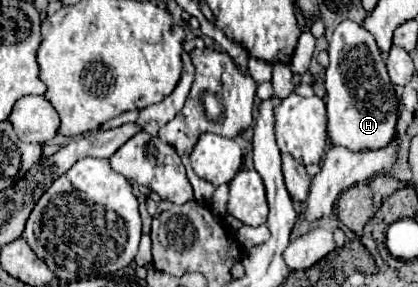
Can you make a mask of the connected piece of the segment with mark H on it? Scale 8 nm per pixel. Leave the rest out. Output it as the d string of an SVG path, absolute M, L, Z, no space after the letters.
M341 22L329 40L327 88L327 132L331 144L349 150L375 150L391 142L397 124L397 98L387 76L375 38L357 22Z

